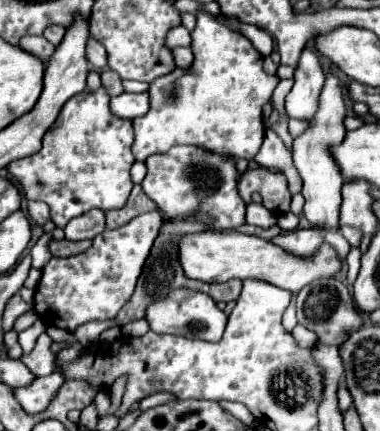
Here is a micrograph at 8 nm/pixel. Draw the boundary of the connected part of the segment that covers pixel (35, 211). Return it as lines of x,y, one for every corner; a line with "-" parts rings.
29,202
27,210
29,210
29,218
39,226
43,226
49,220
49,206
45,202

